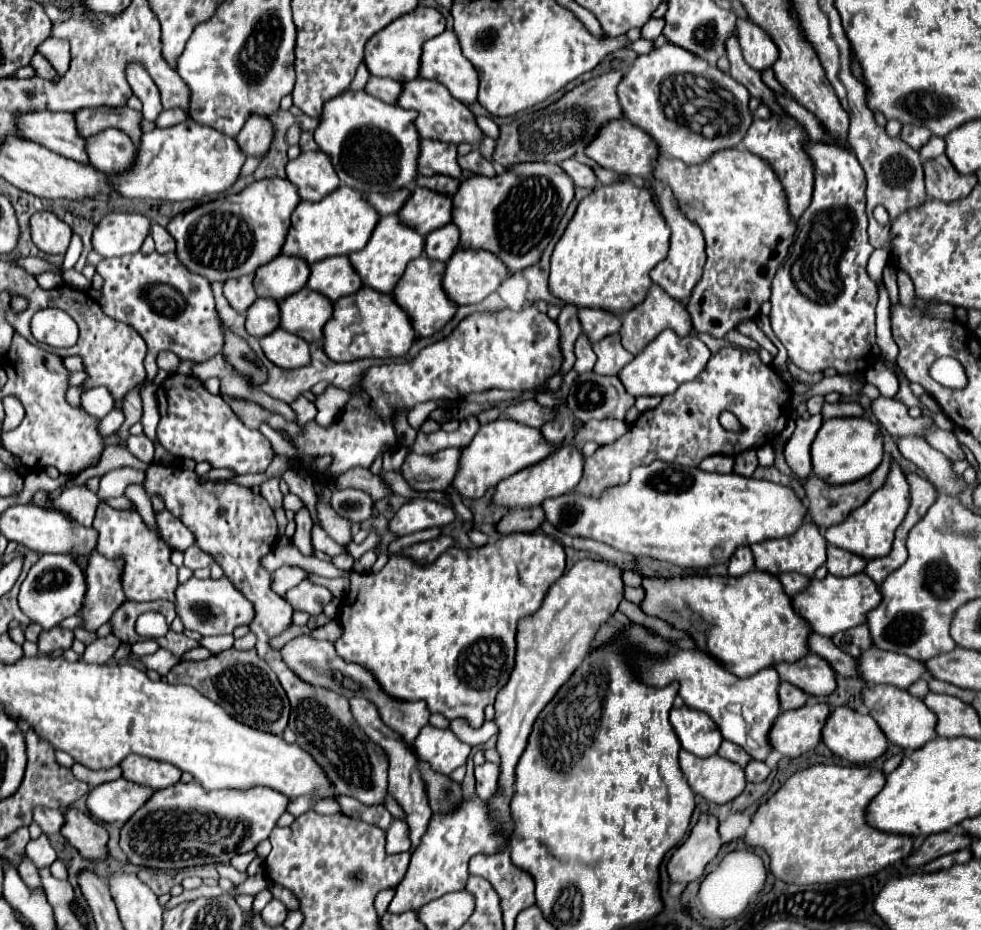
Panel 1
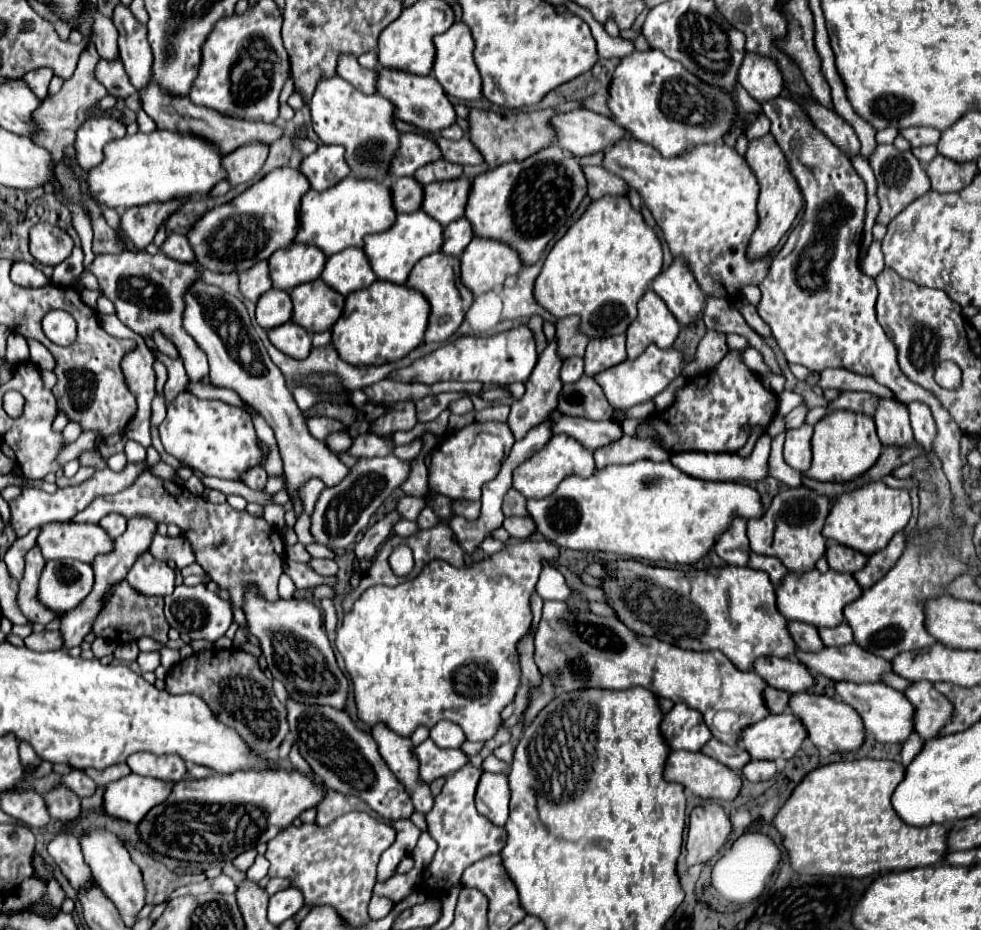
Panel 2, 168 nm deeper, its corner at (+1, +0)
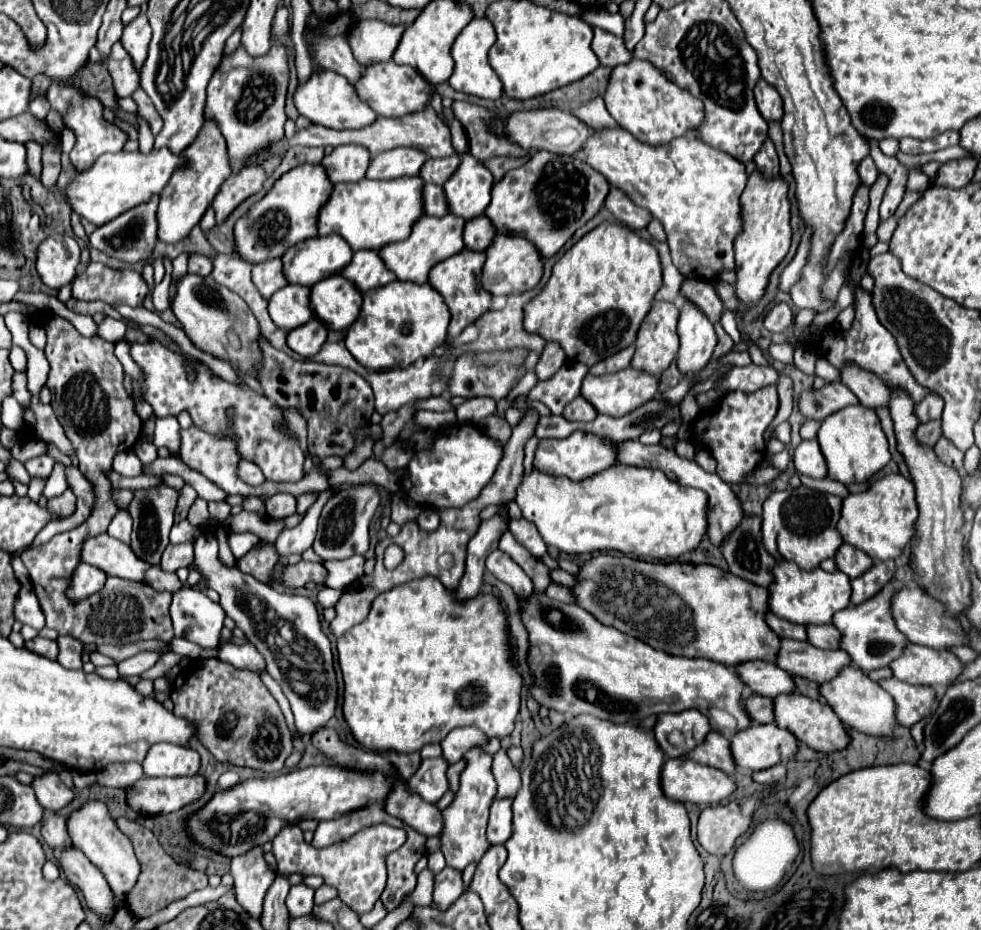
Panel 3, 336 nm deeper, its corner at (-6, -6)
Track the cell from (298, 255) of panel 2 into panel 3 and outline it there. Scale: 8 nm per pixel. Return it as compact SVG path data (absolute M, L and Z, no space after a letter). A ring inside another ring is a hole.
M313 237L289 249L283 255L283 267L289 283L313 287L315 279L337 275L345 265L349 265L351 255L353 251L343 237Z

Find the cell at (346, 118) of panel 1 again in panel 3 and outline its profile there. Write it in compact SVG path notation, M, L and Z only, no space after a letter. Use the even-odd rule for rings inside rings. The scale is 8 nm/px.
M329 69L313 71L305 83L297 83L293 103L299 115L307 117L311 123L325 125L331 129L361 129L377 117L377 113L357 97L357 93L353 91L353 85L349 85L345 77Z

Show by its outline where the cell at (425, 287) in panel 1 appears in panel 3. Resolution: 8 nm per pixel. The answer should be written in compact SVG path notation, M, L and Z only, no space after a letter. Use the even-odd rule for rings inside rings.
M463 249L457 255L441 261L439 265L433 267L433 271L429 273L429 283L441 293L441 297L445 299L449 311L451 311L451 323L449 323L449 335L447 335L447 345L443 347L447 353L453 347L453 339L467 327L471 325L475 319L479 319L485 311L491 309L491 295L483 289L481 285L481 271L483 271L483 263L485 263L485 253L481 251L469 251Z

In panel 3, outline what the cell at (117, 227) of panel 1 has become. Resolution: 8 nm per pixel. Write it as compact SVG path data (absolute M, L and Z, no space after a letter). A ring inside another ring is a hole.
M215 121L203 123L197 139L181 153L181 157L185 157L189 165L173 173L169 185L165 185L165 189L161 191L161 201L157 211L159 241L165 241L165 243L177 243L191 233L191 229L201 221L203 213L215 199L221 183L231 175L225 137L221 137L221 131L217 129Z

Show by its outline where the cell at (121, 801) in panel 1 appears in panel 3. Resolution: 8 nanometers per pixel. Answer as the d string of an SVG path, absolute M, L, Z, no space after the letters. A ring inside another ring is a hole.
M203 775L193 777L143 777L127 789L127 803L143 815L161 815L177 811L201 799L207 781Z

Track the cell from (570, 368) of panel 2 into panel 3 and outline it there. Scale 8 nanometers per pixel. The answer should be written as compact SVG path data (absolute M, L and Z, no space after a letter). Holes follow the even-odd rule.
M569 361L551 379L539 381L527 397L531 401L537 399L537 401L545 403L553 415L561 415L563 407L579 395L581 383L583 383L583 377L587 371L589 369L583 363Z

